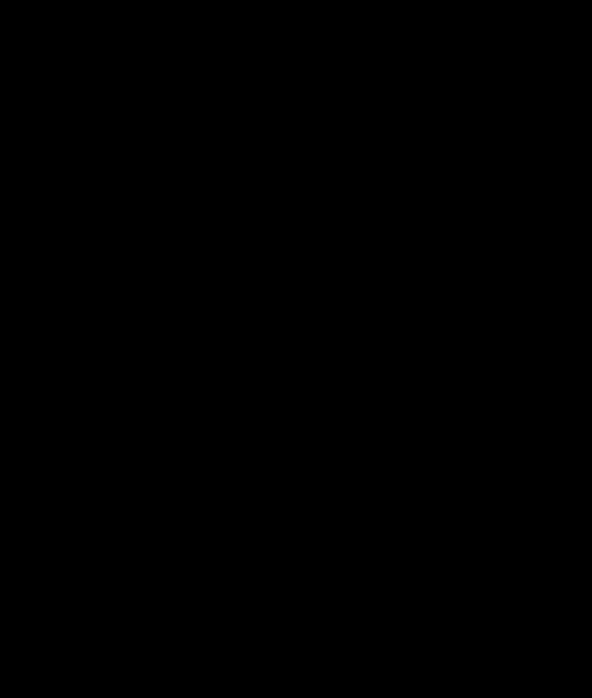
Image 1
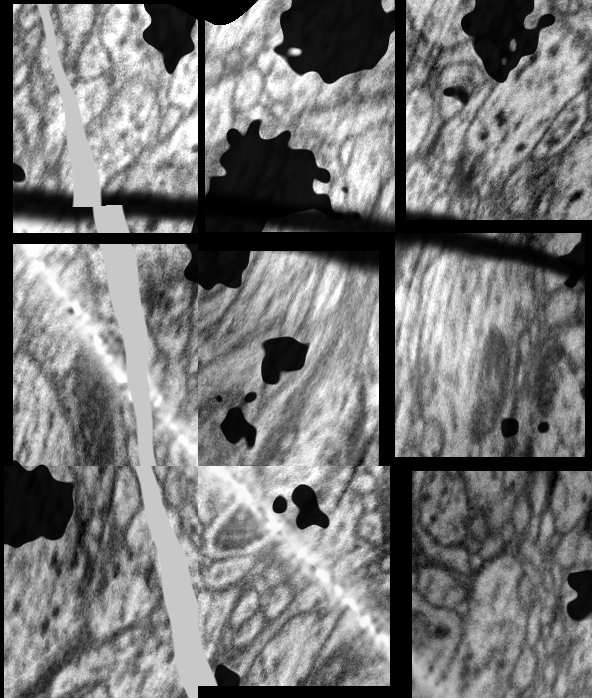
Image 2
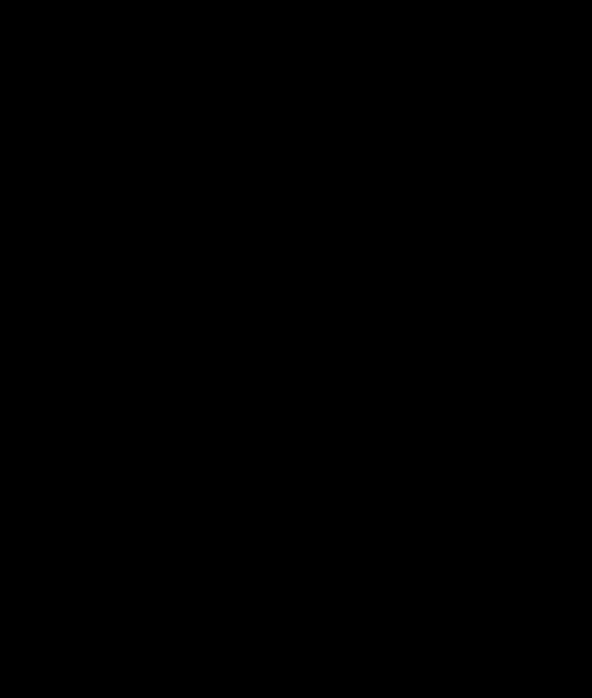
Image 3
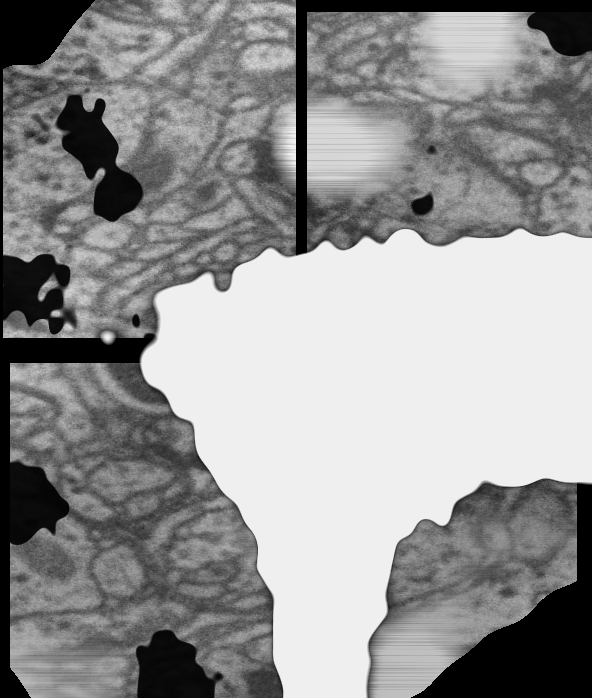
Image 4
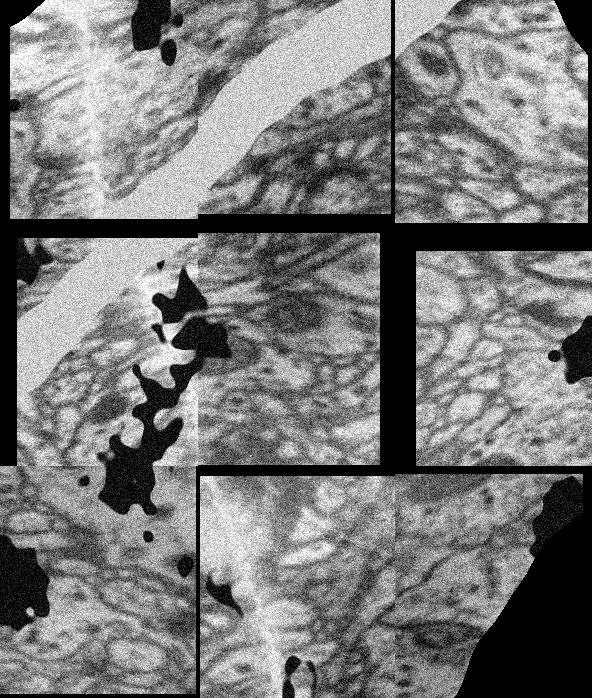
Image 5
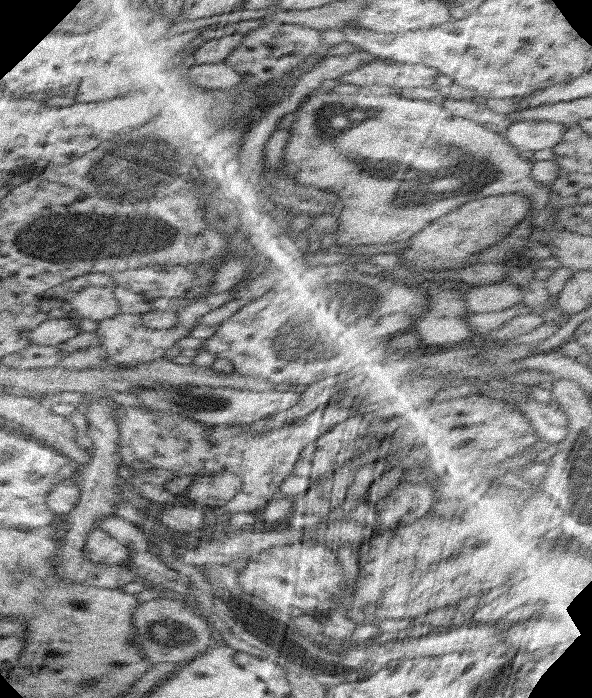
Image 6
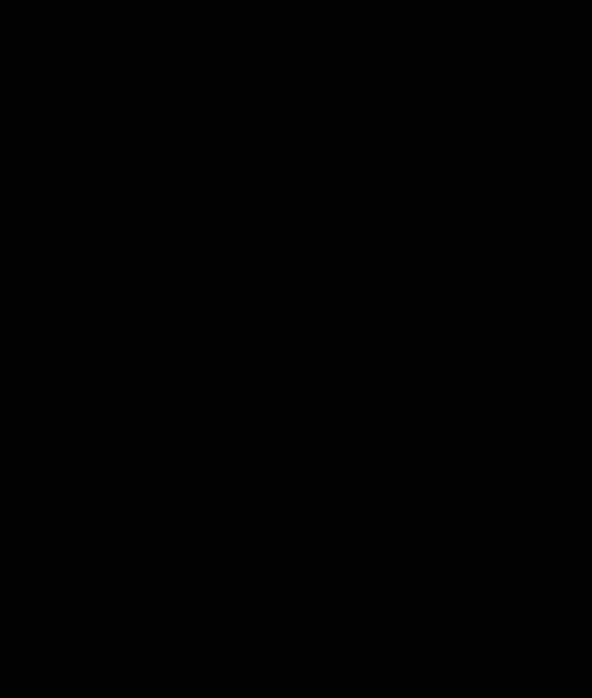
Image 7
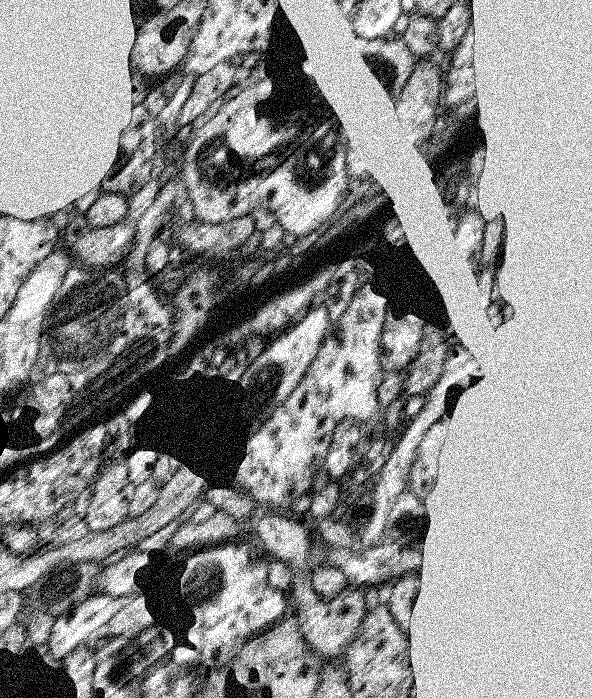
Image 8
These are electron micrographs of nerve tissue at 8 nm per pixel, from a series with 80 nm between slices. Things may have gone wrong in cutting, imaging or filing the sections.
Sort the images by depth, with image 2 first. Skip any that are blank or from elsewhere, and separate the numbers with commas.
2, 4, 5, 6, 8

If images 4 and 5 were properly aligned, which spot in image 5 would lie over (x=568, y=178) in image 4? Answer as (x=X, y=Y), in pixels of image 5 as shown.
(x=1, y=515)

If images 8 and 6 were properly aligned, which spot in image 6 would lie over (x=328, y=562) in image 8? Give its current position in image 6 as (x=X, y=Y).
(x=118, y=535)

